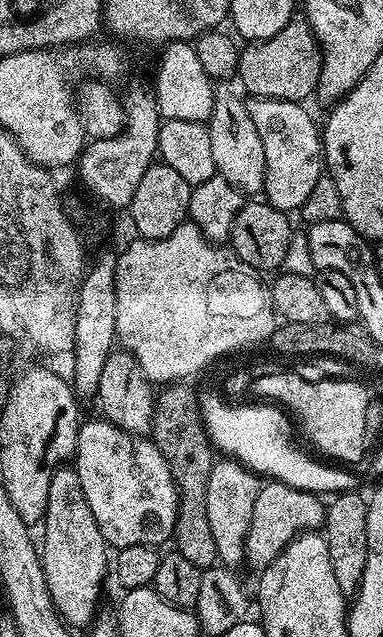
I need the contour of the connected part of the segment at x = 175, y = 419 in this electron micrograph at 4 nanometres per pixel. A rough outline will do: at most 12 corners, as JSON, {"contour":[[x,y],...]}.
{"contour":[[194,387],[155,397],[149,439],[179,491],[174,551],[198,568],[219,555],[205,514],[217,456]]}

